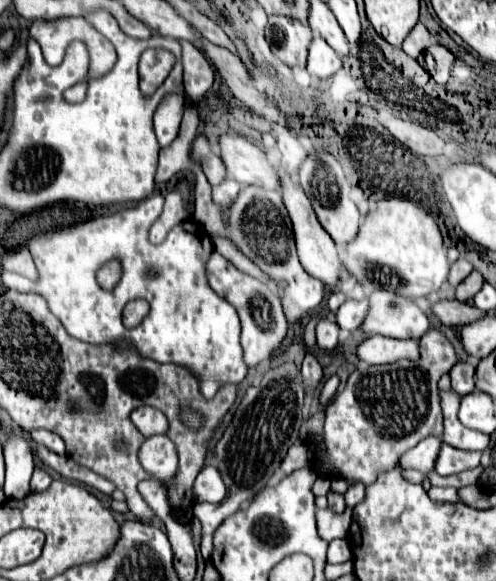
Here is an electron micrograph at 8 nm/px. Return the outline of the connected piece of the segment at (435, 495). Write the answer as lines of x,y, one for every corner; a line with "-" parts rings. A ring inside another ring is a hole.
431,487
427,493
429,493
429,497
433,501
449,501
449,503
457,503
459,501
457,489
453,489
453,487

